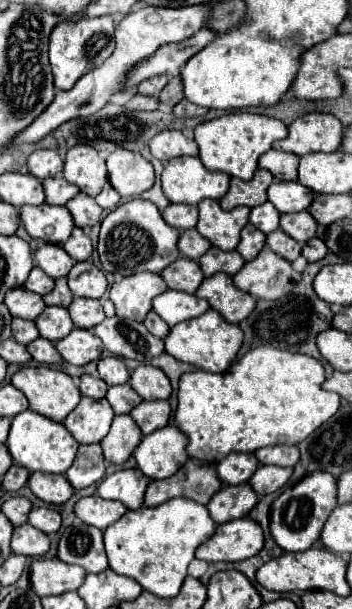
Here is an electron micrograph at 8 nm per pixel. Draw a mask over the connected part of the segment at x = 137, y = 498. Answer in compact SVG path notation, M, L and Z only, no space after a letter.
M123 469L103 479L97 487L97 495L121 501L127 509L139 509L143 505L147 485L149 479L141 469Z

